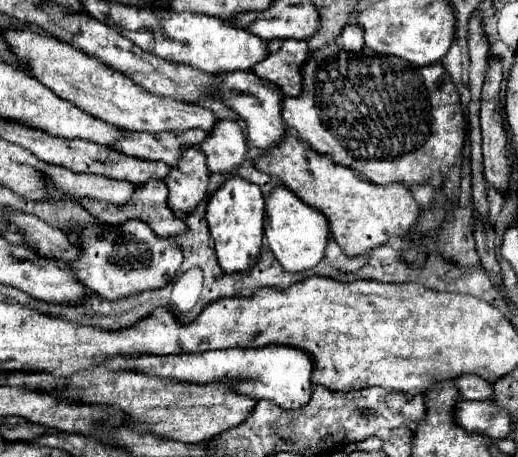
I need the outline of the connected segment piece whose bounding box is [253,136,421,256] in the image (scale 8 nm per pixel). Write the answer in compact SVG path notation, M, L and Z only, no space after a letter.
M287 136L279 146L265 152L253 164L295 192L305 204L321 210L329 220L335 242L347 256L361 256L393 236L407 236L409 228L413 228L421 216L421 206L405 184L395 182L379 186L365 182L351 168L335 164L329 156L319 156L309 144L293 136Z

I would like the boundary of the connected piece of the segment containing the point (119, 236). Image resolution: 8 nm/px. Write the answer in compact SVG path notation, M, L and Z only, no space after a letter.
M127 220L121 226L109 226L109 224L103 224L103 222L87 226L87 228L81 230L79 246L83 248L83 256L69 268L87 286L87 290L91 290L91 292L95 292L95 294L99 294L107 300L121 300L121 298L129 298L129 296L135 296L135 294L141 294L141 292L147 292L147 290L165 288L175 278L175 274L181 266L181 260L183 260L181 248L175 240L159 238L141 220Z

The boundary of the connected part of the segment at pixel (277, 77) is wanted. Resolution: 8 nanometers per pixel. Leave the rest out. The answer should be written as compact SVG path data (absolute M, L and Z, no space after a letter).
M271 40L269 56L253 66L259 78L265 78L281 88L287 96L301 94L301 68L309 60L309 48L305 40Z

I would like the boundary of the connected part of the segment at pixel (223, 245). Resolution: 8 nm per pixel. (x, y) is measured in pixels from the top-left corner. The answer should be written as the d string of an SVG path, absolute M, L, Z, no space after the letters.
M229 178L209 200L207 204L207 222L211 236L215 240L215 250L219 258L219 266L225 274L233 272L249 272L253 264L257 264L257 256L263 246L263 216L265 200L261 190L241 178Z

